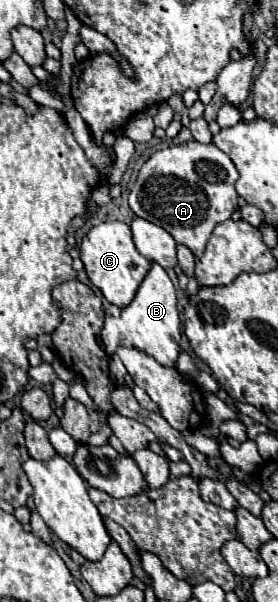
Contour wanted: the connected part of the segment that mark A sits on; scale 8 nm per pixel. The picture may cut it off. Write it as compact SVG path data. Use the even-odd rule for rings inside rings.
M191 140L151 154L141 166L129 192L129 206L135 216L161 226L177 240L177 244L187 246L197 258L201 258L213 228L219 222L229 220L239 208L239 196L235 192L237 178L239 172L225 152L215 144Z

